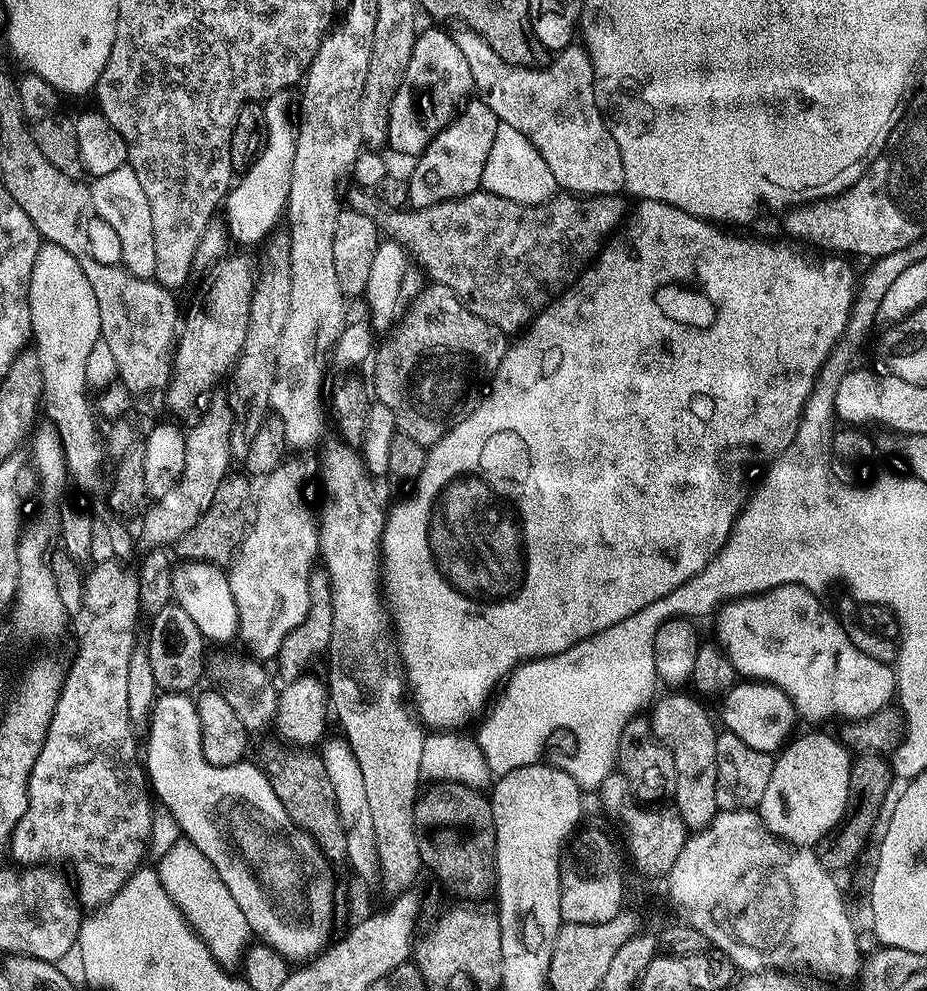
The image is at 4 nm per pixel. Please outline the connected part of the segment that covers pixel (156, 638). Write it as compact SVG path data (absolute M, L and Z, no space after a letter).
M169 602L151 617L152 629L146 632L149 642L149 658L157 689L168 694L188 694L206 672L204 635L194 626L194 618L186 614L179 604Z

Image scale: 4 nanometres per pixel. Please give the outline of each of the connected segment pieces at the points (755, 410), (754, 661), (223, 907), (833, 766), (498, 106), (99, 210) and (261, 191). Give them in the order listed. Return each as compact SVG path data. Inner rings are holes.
M640 200L637 205L637 208L633 212L631 209L627 219L612 233L595 260L580 273L580 277L562 295L551 300L544 307L543 312L538 313L532 319L531 324L515 337L514 342L509 343L506 354L490 381L492 389L489 392L487 389L486 395L466 419L451 425L448 433L437 444L427 449L426 462L420 470L420 475L414 481L416 493L406 497L401 504L393 503L386 513L382 541L382 588L386 593L386 604L390 609L390 620L394 625L394 636L398 641L398 651L406 673L406 684L410 689L411 699L412 696L416 699L415 711L419 719L429 729L456 730L459 729L459 724L470 723L476 715L479 717L485 711L484 703L487 702L488 695L492 691L495 693L501 681L521 664L570 650L570 646L614 626L614 622L622 622L622 618L630 618L630 614L638 614L638 610L650 606L650 602L658 602L658 598L666 598L666 594L678 590L682 582L694 578L694 574L698 574L705 568L722 550L726 538L732 535L732 524L746 503L744 467L747 464L767 465L780 456L782 450L790 446L790 442L794 442L794 434L800 431L800 416L804 412L804 403L808 401L808 395L812 392L820 367L831 354L833 345L839 344L841 331L847 325L849 307L854 293L854 280L848 277L846 265L828 264L825 268L815 268L810 261L803 260L792 248L783 248L780 244L767 244L764 240L747 240L744 236L731 236L730 233L720 229L723 227L686 214L686 210L678 206L670 206L666 202L657 200Z
M783 584L763 589L759 594L729 600L719 609L715 639L741 677L763 681L784 691L792 700L801 721L828 720L831 716L842 716L845 721L856 720L889 707L896 696L893 665L862 654L855 645L856 640L848 637L839 618L830 609L824 608L820 598L801 584Z
M179 842L167 850L158 862L158 871L166 894L176 903L176 909L184 915L184 920L199 936L200 941L210 950L210 954L225 969L243 961L245 952L250 947L250 933L246 914L238 910L226 882L214 869L212 863L193 844Z
M808 732L805 736L796 738L797 736L789 739L773 759L770 782L766 786L766 794L762 794L758 815L767 828L781 840L793 846L815 846L850 807L848 791L853 757L835 735Z
M460 30L460 33L455 33L454 39L458 50L462 50L462 58L466 58L466 66L470 66L472 83L479 99L483 100L486 106L490 106L490 110L494 110L500 122L514 126L518 133L524 134L537 148L565 193L611 196L624 188L622 154L596 104L592 60L583 47L569 46L559 49L551 63L541 70L517 68L515 64L508 64L502 58L498 58L498 54L494 54L488 43L474 31Z
M130 167L119 168L110 174L102 174L91 181L92 201L96 215L110 226L116 235L115 243L120 244L123 267L138 278L151 280L154 277L154 225L150 223L150 202L138 183L138 174Z
M291 91L276 92L263 101L266 114L266 146L258 154L258 162L250 166L233 183L227 197L228 228L240 244L259 245L277 227L276 224L285 215L290 194L290 178L294 170L294 150L296 149L297 125L288 117L288 103L293 103ZM261 239L261 240L260 240ZM260 240L260 241L259 241Z

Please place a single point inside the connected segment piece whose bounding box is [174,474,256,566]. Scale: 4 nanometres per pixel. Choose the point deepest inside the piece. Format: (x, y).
(215, 539)

